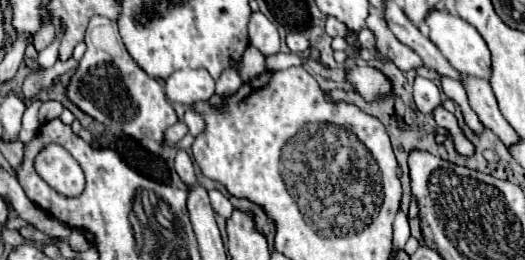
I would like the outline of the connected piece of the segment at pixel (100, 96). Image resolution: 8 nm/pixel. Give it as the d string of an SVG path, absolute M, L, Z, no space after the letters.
M92 17L86 29L86 53L80 59L68 97L96 121L104 123L108 129L122 131L134 139L156 139L166 141L166 129L178 123L178 115L164 95L162 85L150 77L126 51L122 37L118 33L118 23L108 17Z

